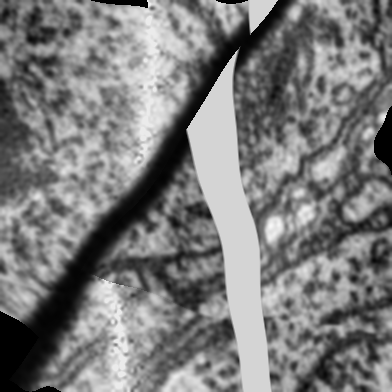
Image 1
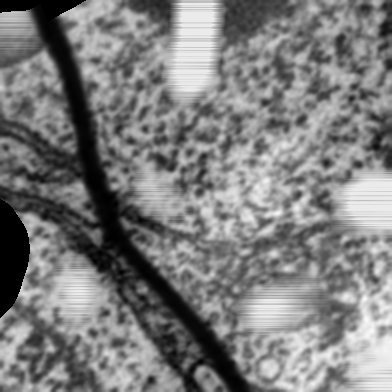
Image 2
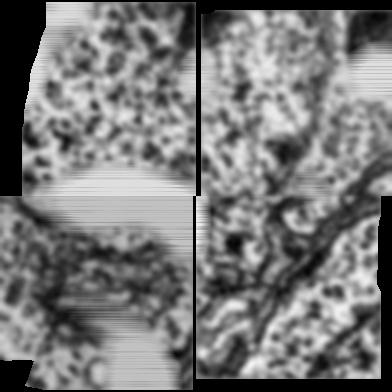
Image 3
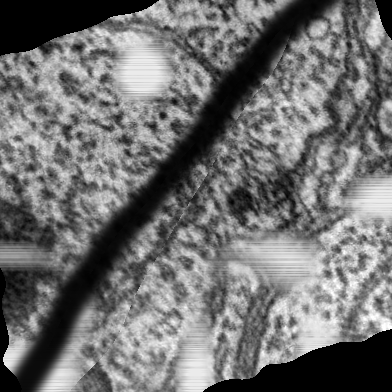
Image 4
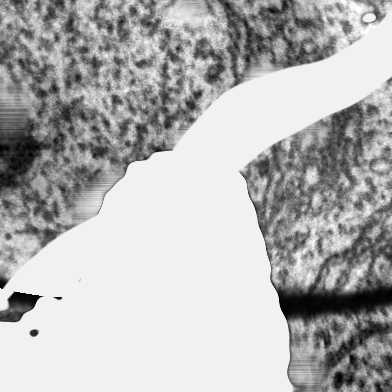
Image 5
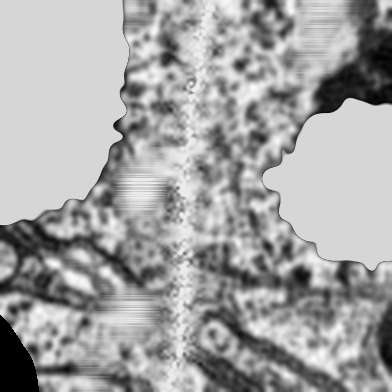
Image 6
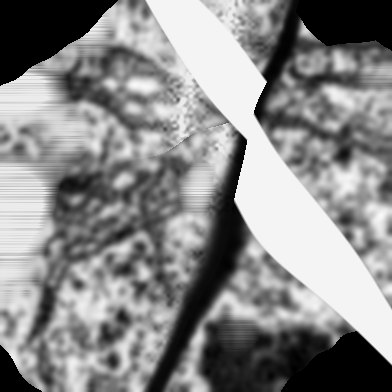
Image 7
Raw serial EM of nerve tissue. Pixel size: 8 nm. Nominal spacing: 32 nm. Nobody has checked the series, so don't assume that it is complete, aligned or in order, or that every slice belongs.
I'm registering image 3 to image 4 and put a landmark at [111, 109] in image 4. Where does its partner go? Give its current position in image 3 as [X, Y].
[84, 123]

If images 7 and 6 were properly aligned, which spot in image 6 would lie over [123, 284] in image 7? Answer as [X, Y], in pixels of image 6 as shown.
[145, 81]

